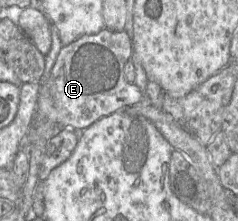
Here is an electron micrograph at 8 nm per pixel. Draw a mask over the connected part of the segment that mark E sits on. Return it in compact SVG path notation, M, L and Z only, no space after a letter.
M107 28L63 46L50 74L56 124L83 131L102 117L143 102L145 93L134 82L128 82L124 74L124 66L132 54L133 44L128 34Z

